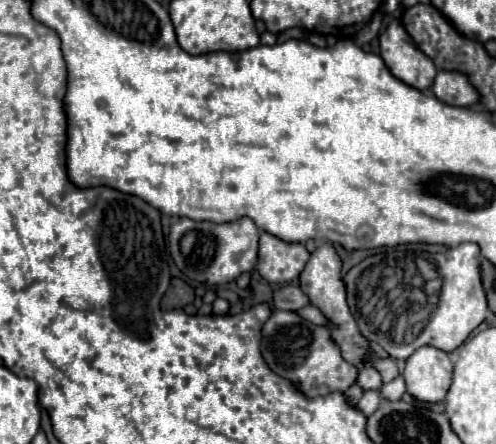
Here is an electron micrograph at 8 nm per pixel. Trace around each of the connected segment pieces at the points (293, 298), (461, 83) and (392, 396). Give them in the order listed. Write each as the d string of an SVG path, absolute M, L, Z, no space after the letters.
M289 283L277 291L273 291L273 299L271 305L275 309L285 309L285 311L295 311L307 305L307 299L303 295L303 291L299 289L297 283Z
M439 71L429 91L447 105L469 107L479 101L479 95L477 91L473 91L473 85L469 83L469 79L465 79L465 75L455 71Z
M397 377L397 379L393 379L381 387L381 397L389 399L389 401L399 401L403 397L403 393L405 393L403 377Z

